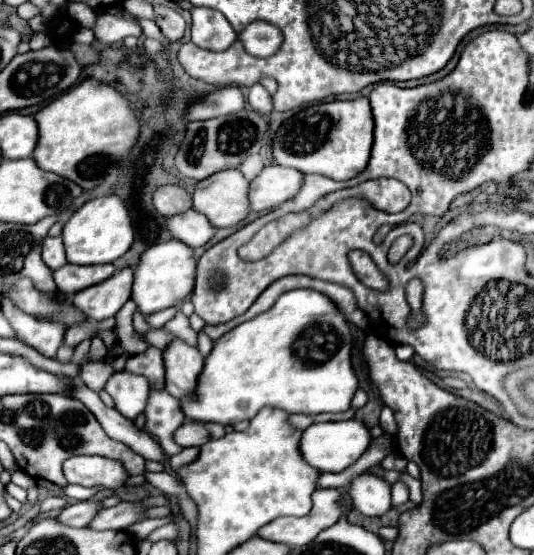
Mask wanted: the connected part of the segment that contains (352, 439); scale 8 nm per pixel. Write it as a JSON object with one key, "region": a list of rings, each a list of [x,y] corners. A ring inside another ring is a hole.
{"region":[[[341,420],[341,422],[321,422],[311,424],[301,438],[301,454],[303,458],[319,468],[321,472],[343,472],[347,466],[351,466],[371,444],[373,436],[365,422],[361,420]]]}

